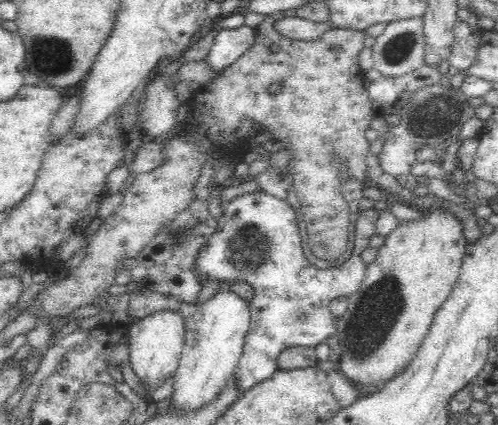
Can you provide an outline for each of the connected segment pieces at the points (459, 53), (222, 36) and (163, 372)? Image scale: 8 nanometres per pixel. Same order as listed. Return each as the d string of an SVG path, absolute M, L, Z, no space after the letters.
M458 21L455 26L452 52L449 54L449 64L452 71L467 71L476 58L476 48L482 41L482 30L471 32L466 22Z
M246 25L233 29L219 29L204 61L210 65L210 71L221 71L236 58L244 54L256 38L256 29Z
M170 310L156 312L129 326L129 364L144 386L145 396L151 404L154 404L151 396L153 390L164 381L172 379L177 372L183 352L184 332L184 317Z

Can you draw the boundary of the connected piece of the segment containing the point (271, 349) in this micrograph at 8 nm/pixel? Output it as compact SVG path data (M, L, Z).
M260 190L237 196L234 200L224 203L223 215L217 222L215 232L212 232L196 254L192 271L196 279L204 284L205 281L232 283L243 281L254 291L254 296L248 302L251 313L250 327L245 337L243 354L237 363L232 378L234 385L244 392L255 384L270 379L277 370L277 357L286 349L293 346L316 347L326 341L326 338L336 333L336 318L329 310L330 302L340 296L350 297L358 292L365 277L367 264L362 261L360 254L369 247L370 239L376 234L376 222L380 211L374 207L363 210L358 215L355 227L355 243L351 257L341 267L319 269L309 263L304 256L299 233L298 212L285 200L273 197Z

